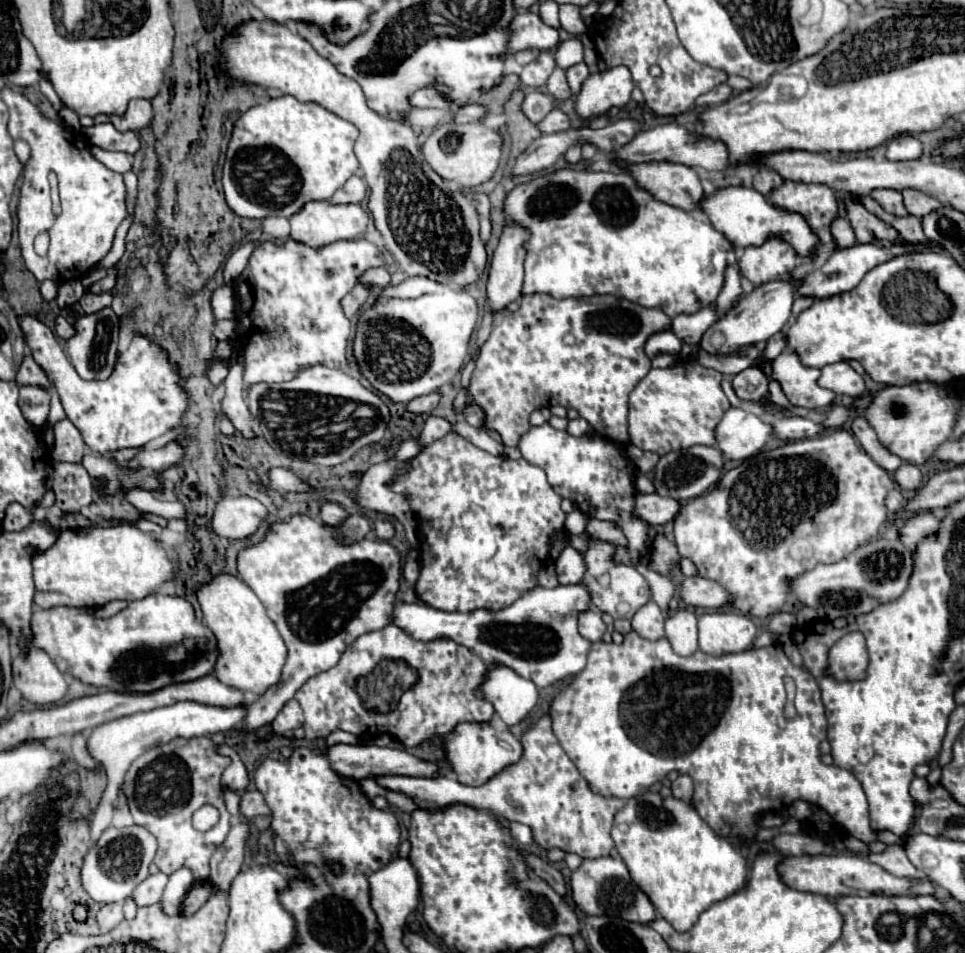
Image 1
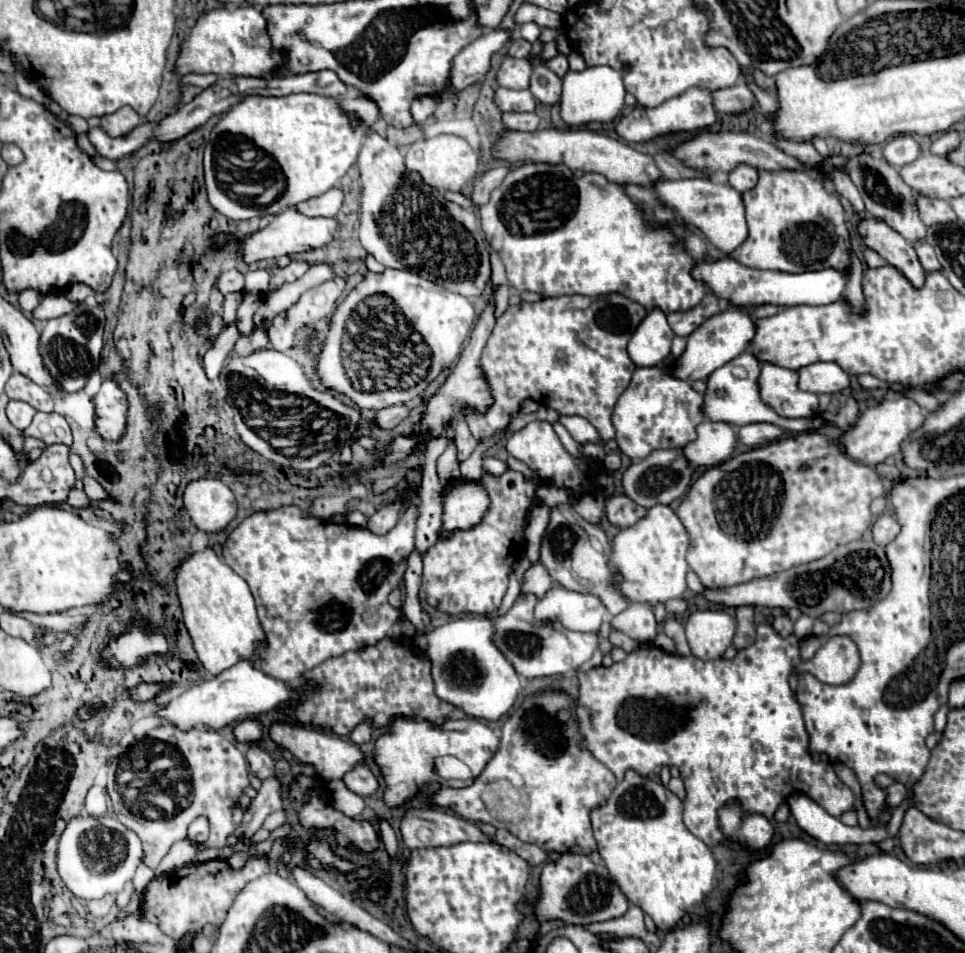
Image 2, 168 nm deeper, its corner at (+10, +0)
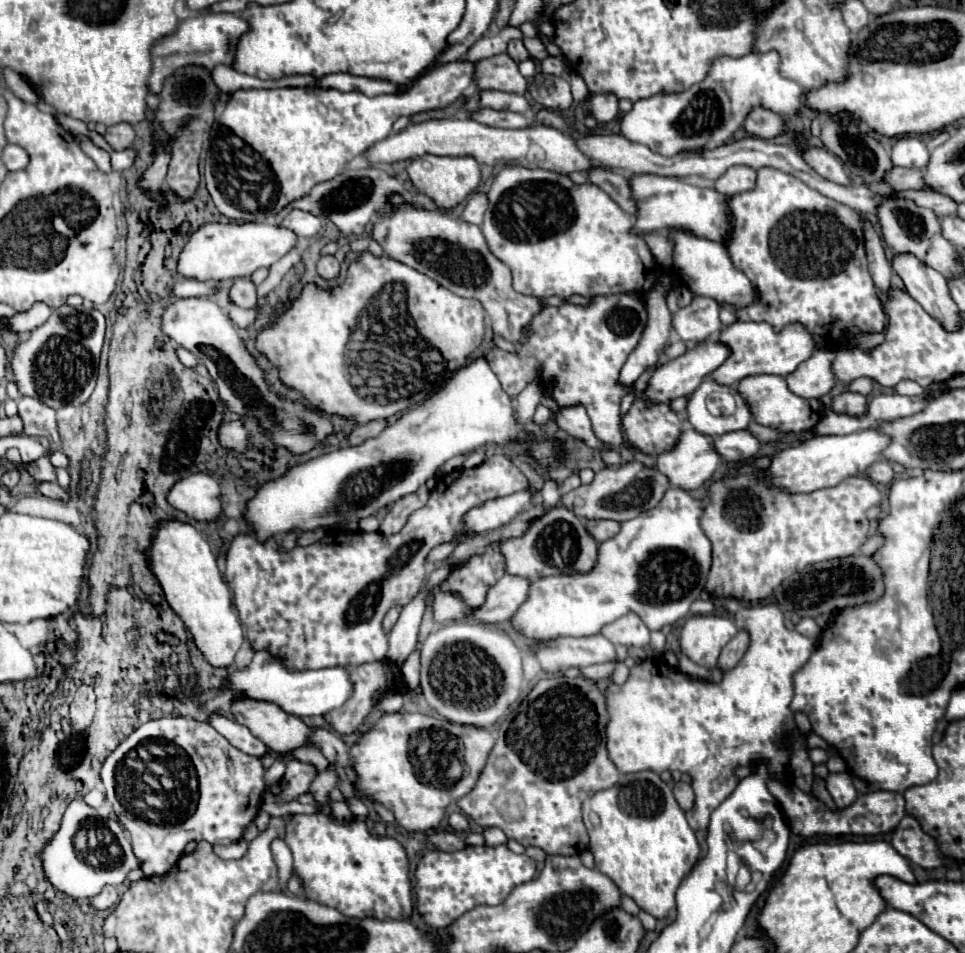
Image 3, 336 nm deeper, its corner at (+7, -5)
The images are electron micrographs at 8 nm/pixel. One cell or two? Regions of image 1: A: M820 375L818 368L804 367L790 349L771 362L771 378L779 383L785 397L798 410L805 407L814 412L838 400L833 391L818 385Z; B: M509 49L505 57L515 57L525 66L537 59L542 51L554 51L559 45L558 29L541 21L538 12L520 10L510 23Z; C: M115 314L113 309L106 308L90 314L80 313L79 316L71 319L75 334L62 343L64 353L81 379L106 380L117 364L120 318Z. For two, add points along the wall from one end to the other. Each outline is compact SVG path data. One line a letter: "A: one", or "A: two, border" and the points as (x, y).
A: one
B: two, border (541, 51), (534, 48), (522, 48), (513, 56)
C: one

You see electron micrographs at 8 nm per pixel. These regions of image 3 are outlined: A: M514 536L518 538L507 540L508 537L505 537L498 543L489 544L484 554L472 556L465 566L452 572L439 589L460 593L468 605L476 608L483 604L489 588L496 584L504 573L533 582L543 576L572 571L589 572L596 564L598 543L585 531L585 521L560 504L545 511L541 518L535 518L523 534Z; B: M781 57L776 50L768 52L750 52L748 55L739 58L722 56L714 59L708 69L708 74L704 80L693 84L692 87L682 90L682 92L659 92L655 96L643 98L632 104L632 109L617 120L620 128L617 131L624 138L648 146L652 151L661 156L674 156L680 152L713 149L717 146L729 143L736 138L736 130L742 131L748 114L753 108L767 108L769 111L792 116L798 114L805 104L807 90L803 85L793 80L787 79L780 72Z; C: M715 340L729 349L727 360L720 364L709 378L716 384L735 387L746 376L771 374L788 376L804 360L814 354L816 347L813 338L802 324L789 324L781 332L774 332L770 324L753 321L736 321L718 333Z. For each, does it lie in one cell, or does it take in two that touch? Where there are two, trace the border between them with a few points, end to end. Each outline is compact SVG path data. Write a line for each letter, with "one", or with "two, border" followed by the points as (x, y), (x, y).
A: two, border (497, 543), (496, 546), (503, 558), (503, 569), (505, 572)
B: one
C: one

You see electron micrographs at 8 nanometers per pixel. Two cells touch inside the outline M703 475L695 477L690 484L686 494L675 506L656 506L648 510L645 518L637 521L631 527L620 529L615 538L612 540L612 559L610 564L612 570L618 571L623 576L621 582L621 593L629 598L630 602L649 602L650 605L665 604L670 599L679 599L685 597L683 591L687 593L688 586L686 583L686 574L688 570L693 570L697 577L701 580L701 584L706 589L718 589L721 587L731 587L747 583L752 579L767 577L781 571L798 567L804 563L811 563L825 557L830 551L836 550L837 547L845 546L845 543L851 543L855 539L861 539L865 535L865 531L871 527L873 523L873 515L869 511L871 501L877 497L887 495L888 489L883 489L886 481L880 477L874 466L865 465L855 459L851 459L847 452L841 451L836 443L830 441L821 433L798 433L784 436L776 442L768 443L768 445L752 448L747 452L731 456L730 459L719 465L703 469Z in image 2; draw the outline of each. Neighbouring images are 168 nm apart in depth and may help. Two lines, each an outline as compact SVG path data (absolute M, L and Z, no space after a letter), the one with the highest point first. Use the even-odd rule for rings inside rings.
M798 433L784 436L776 442L768 443L768 445L752 448L747 452L731 456L730 459L719 465L703 469L703 475L695 477L690 484L686 494L675 505L675 514L685 528L686 535L689 538L689 548L686 551L686 562L690 570L701 580L701 584L706 589L718 589L721 587L731 587L747 583L752 579L767 577L781 571L798 567L804 563L811 563L825 557L830 551L836 550L837 547L845 546L845 543L851 543L855 539L861 539L865 535L865 531L871 527L873 523L873 515L869 511L871 501L877 497L887 495L888 489L883 489L886 481L880 477L874 466L865 465L855 459L851 459L847 452L841 451L836 443L830 441L821 433Z
M656 506L648 510L645 518L631 527L620 529L612 540L612 570L623 576L621 593L630 602L649 602L650 605L665 604L670 599L685 597L686 574L690 570L686 562L689 538L677 518L675 506Z

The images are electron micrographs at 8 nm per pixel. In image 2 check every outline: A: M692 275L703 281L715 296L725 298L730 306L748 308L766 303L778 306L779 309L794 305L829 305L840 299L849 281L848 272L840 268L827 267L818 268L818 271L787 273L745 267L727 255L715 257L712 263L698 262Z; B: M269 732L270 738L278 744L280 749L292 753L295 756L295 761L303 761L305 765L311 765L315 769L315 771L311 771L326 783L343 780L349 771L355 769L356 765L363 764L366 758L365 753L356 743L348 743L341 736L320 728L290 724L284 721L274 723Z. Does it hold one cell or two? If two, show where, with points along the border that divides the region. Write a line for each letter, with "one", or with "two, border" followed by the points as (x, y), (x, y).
A: one
B: one

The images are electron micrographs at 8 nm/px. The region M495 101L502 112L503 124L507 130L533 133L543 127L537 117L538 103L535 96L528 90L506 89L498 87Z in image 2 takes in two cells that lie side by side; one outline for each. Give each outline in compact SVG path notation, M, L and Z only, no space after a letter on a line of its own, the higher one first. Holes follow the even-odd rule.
M498 87L495 91L495 101L501 112L505 113L521 113L521 112L537 112L538 103L535 96L528 90L506 89Z
M502 112L503 124L507 130L533 133L543 127L537 112L505 113Z

